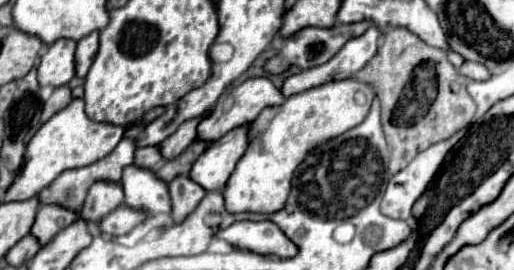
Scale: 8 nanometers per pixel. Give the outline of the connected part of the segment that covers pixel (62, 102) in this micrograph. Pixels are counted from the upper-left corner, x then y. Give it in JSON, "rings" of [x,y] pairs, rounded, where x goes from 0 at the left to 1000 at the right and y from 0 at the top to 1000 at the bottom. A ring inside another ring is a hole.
{"rings":[[[132,319],[105,326],[101,356],[86,378],[78,452],[89,452],[97,430],[105,430],[105,422],[109,422],[109,415],[117,415],[121,400],[128,400],[136,378],[140,378],[140,348],[136,348],[136,326],[132,326]]]}

